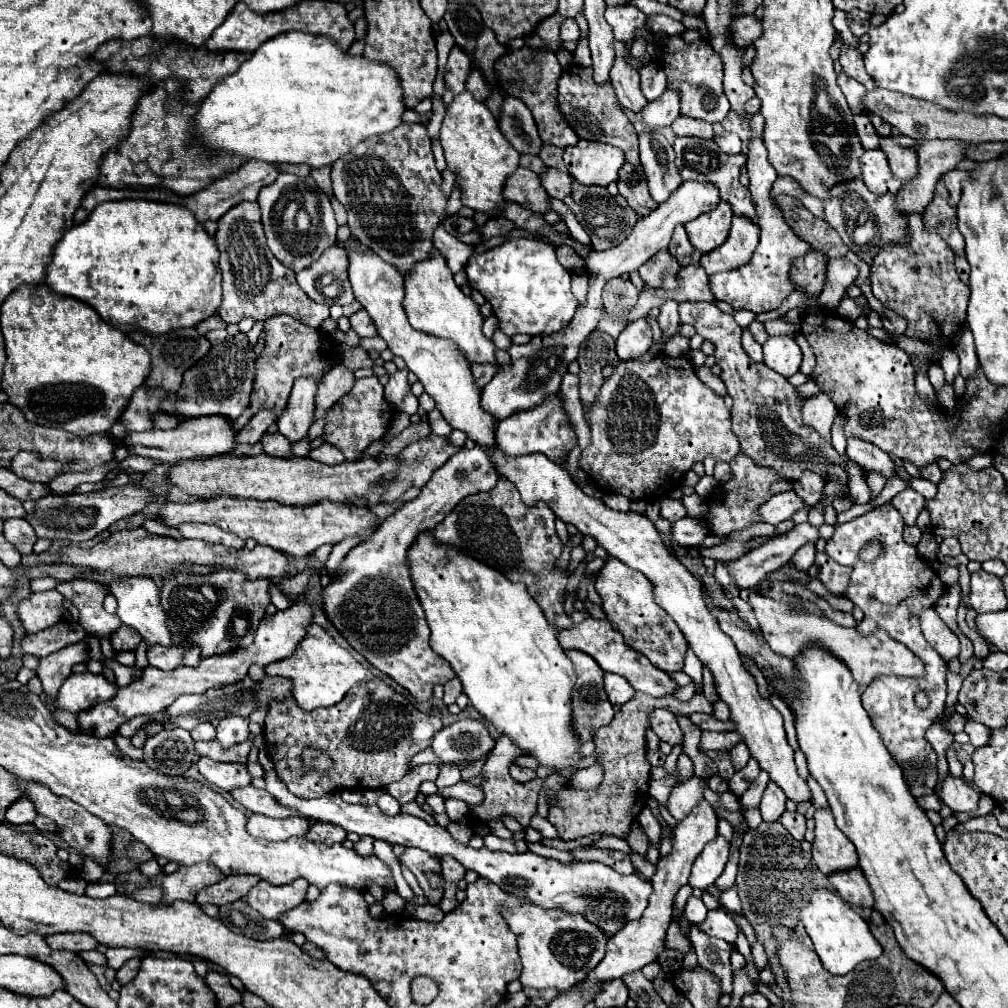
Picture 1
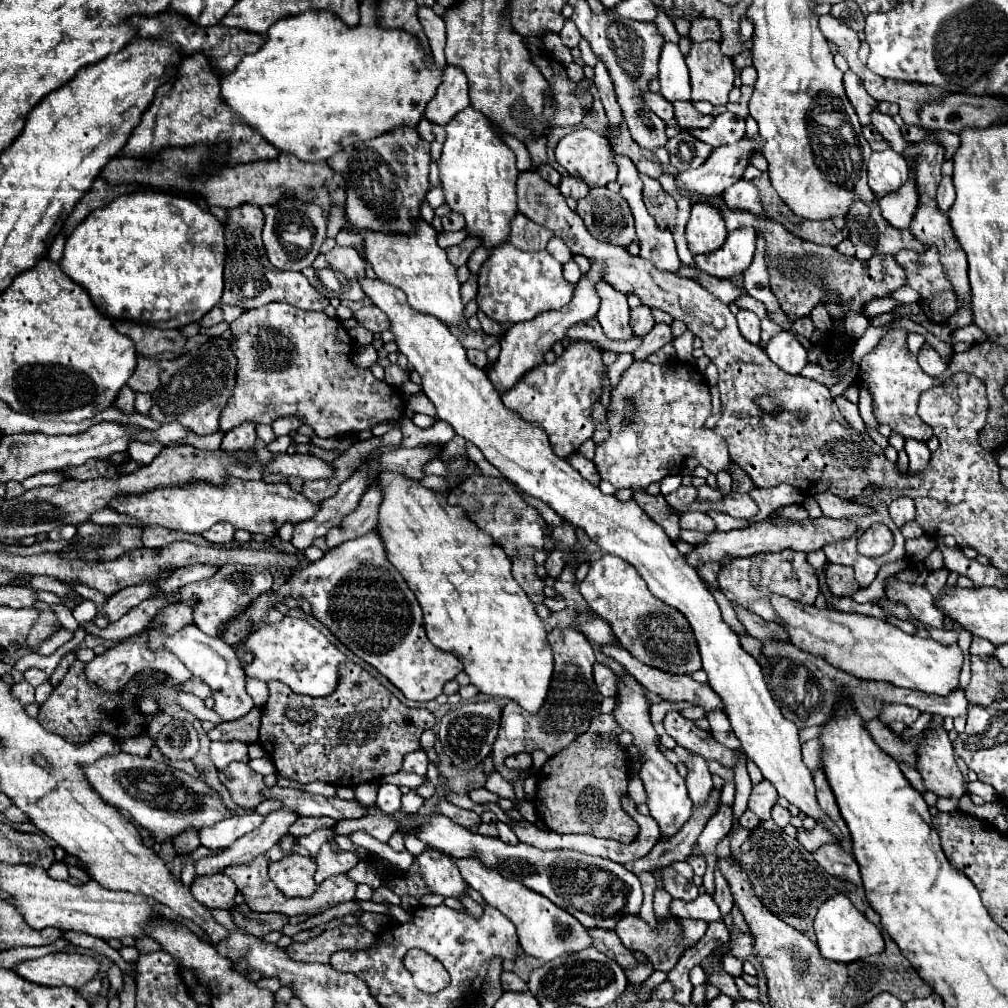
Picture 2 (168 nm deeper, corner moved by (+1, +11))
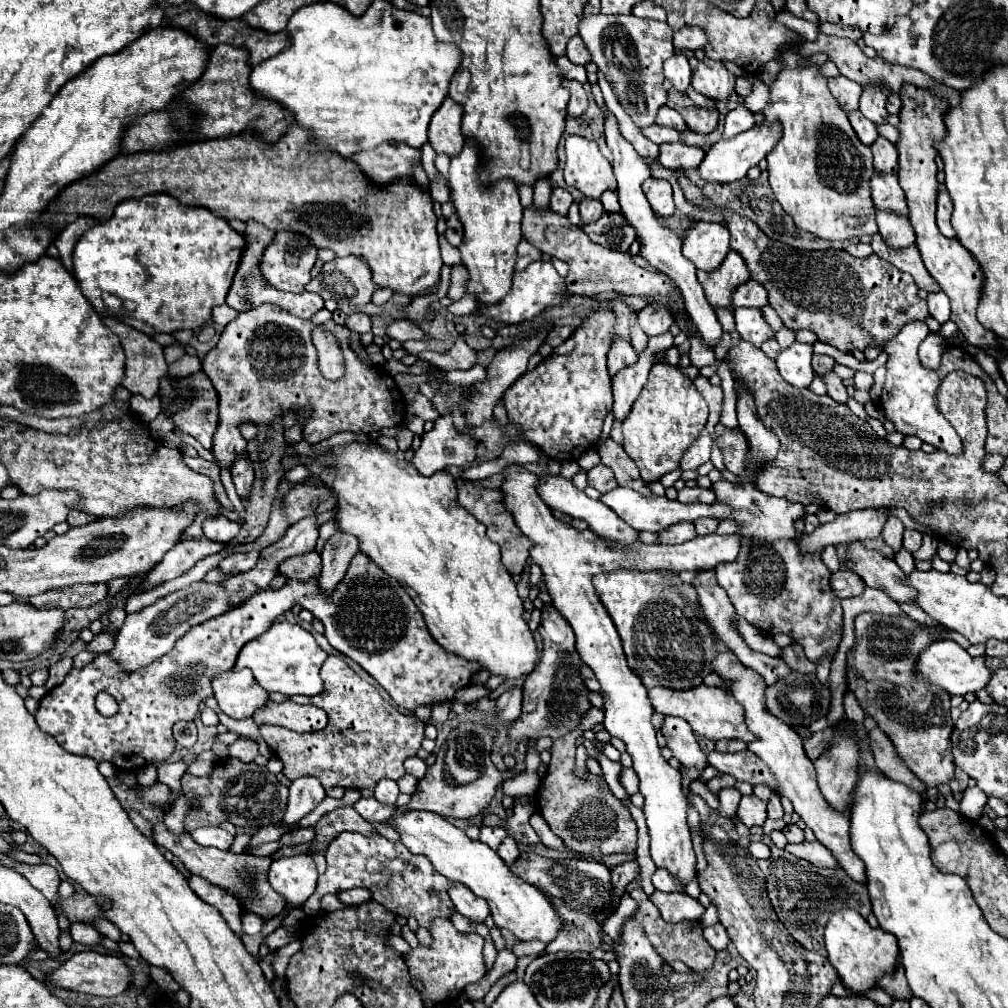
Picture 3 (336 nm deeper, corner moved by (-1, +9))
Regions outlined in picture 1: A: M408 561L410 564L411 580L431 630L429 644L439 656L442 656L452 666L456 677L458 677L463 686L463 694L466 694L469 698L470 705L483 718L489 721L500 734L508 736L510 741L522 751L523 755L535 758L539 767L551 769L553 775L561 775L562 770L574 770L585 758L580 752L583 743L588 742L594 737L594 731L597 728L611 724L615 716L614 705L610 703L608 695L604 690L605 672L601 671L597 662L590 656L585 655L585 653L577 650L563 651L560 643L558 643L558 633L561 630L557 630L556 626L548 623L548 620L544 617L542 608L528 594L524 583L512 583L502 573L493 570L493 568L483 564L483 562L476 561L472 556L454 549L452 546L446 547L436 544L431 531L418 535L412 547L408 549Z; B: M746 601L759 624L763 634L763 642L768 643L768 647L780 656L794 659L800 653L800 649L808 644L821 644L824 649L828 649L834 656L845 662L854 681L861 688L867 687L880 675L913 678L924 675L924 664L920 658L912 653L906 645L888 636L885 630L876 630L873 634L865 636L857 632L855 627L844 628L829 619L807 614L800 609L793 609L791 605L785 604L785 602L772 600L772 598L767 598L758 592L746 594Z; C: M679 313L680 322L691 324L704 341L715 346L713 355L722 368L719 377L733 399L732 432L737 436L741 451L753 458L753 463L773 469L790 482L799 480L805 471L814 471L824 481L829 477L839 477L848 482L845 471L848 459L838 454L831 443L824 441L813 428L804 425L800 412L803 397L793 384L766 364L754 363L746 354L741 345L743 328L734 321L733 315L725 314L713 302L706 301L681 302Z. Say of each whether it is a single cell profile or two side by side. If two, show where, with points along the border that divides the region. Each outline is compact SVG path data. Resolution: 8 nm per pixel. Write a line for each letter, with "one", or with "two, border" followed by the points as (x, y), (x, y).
A: two, border (566, 651), (567, 658), (571, 662), (576, 675), (571, 689), (572, 722), (583, 742)
B: one
C: one

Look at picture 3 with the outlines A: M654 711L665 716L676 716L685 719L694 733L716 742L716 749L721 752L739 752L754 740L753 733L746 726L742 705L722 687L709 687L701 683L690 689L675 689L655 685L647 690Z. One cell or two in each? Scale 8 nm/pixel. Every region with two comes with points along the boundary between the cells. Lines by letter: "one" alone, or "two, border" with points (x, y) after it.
A: two, border (715, 741), (719, 738), (737, 738), (746, 744)

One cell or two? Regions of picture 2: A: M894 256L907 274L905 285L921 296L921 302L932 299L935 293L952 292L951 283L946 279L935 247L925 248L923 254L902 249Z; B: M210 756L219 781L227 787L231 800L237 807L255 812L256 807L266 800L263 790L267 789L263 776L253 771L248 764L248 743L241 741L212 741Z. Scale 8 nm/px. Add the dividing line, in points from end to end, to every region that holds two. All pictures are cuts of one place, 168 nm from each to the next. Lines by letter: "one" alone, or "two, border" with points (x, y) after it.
A: one
B: two, border (247, 763), (232, 761), (225, 767), (218, 769)

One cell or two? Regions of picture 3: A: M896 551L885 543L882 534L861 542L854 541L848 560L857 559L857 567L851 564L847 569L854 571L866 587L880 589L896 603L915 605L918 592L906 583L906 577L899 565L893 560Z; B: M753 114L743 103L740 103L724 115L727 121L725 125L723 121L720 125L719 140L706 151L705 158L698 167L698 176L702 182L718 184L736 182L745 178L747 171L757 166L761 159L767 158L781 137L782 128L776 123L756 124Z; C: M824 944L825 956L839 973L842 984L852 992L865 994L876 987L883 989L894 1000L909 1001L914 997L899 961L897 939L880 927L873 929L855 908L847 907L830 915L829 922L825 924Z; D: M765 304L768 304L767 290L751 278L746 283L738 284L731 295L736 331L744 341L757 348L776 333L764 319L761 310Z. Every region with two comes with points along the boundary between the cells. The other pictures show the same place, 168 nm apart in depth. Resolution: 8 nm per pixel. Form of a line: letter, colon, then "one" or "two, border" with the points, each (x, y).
A: two, border (858, 544), (875, 550), (892, 558)
B: two, border (755, 123), (747, 130), (731, 138), (719, 139)
C: two, border (898, 960), (893, 969), (886, 971), (873, 984), (874, 986)
D: two, border (761, 308), (738, 306), (732, 310)

